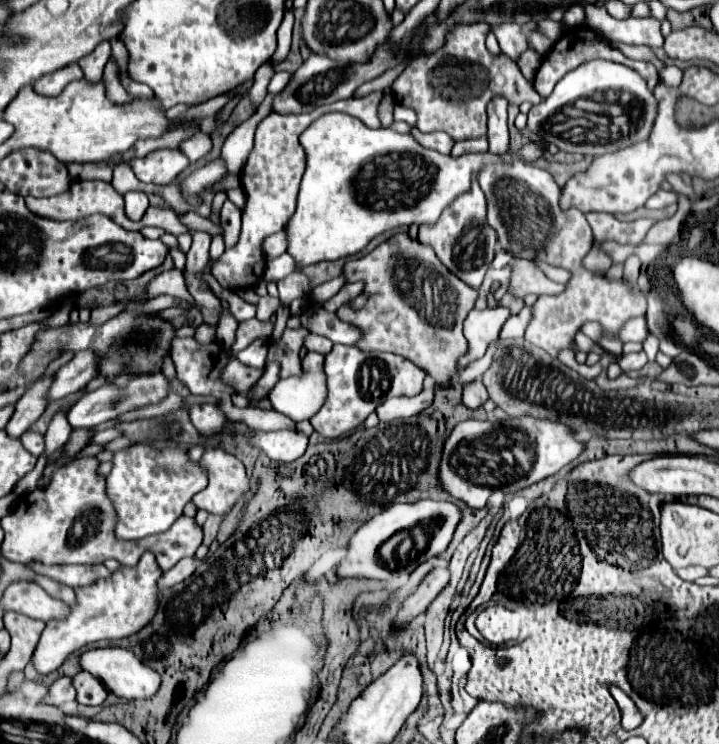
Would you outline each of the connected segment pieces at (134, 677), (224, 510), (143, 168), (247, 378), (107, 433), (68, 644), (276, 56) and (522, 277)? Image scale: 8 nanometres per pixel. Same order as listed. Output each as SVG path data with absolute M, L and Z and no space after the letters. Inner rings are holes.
M106 647L106 649L92 649L80 655L80 663L82 669L92 673L96 679L100 679L100 683L114 695L122 697L122 699L152 699L160 685L162 685L162 677L158 671L154 671L152 667L146 667L140 659L136 659L136 655L130 649L124 647Z
M208 449L200 461L206 469L208 469L208 487L200 493L196 493L192 497L192 503L196 505L196 509L204 509L210 515L220 515L226 517L238 503L240 497L244 497L250 491L250 479L246 475L244 463L240 459L236 459L234 455L222 451L222 449Z
M158 149L148 153L146 157L134 157L134 159L124 159L122 155L114 155L108 163L112 167L118 163L128 163L140 181L158 185L172 183L188 167L186 155L182 155L178 149Z
M230 359L228 367L224 369L224 379L228 383L236 385L236 393L248 393L250 387L254 387L254 383L260 379L262 371L260 369L252 369L242 365L238 359Z
M98 427L98 431L92 435L92 439L90 439L90 445L94 445L94 443L98 443L98 445L104 445L104 443L108 443L108 441L112 441L112 439L116 439L118 437L118 431L116 429L100 429Z
M144 555L138 567L120 567L108 579L100 579L94 585L78 587L76 597L78 605L72 607L72 613L66 621L48 623L34 651L34 667L40 675L48 675L56 671L68 655L80 651L88 643L96 643L102 639L118 639L140 631L154 615L154 607L158 607L158 591L154 591L154 583L162 575L160 567L154 563L154 555Z
M293 9L286 10L283 21L277 31L277 48L270 59L271 65L275 67L284 61L288 56L292 40L292 30L294 25Z
M518 259L512 269L512 281L510 281L510 293L516 297L524 297L528 293L534 295L556 295L564 289L564 285L550 281L536 263Z

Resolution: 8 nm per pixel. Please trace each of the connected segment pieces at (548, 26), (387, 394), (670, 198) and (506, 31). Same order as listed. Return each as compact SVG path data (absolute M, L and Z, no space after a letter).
M538 23L540 31L544 35L548 35L552 41L558 41L562 37L562 31L560 31L560 25L558 23Z
M334 345L326 355L326 401L310 419L314 431L326 439L338 439L354 431L374 409L392 397L412 397L422 391L426 371L410 359L386 351L362 351L358 347Z
M660 191L660 193L656 193L656 195L646 203L646 207L650 207L650 209L662 209L662 207L674 203L674 201L676 201L676 195L674 195L674 193Z
M514 25L514 27L494 27L492 31L494 31L494 35L500 43L500 49L508 57L518 59L518 55L528 49L528 43L526 43L526 39L522 35L522 29L518 25Z

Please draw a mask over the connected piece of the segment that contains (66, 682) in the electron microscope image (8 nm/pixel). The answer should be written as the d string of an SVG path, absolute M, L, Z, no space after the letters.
M60 677L58 681L54 681L50 685L50 693L48 693L48 697L44 701L58 707L60 703L74 701L74 699L76 699L76 689L72 685L72 679L70 677Z

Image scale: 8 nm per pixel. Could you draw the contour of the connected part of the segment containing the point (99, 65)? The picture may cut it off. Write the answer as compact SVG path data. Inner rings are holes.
M102 41L94 53L86 55L86 59L80 59L80 67L84 71L84 77L86 79L94 79L94 83L98 81L98 77L102 77L102 71L104 71L104 65L106 61L110 59L110 53L112 53L112 47L108 41Z

